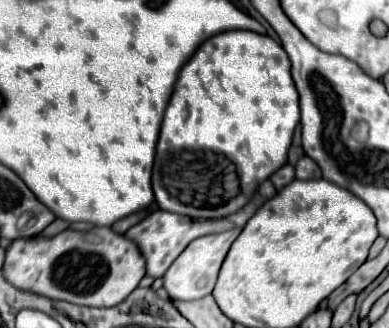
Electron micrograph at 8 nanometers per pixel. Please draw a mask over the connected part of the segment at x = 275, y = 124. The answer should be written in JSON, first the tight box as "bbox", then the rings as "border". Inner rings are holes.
{"bbox":[152,31,300,219],"border":[[[224,31],[200,45],[200,49],[192,55],[192,59],[182,67],[180,77],[176,81],[172,99],[166,107],[166,115],[162,121],[162,131],[158,139],[158,149],[156,149],[156,161],[154,161],[154,171],[152,171],[152,189],[154,189],[154,199],[160,209],[186,215],[192,219],[218,219],[232,215],[240,211],[250,197],[254,195],[258,183],[266,181],[274,171],[278,171],[286,163],[286,153],[292,143],[292,135],[296,125],[300,123],[300,109],[298,109],[298,91],[294,87],[294,81],[290,77],[290,59],[282,45],[278,45],[272,37],[260,35],[254,31]]]}

